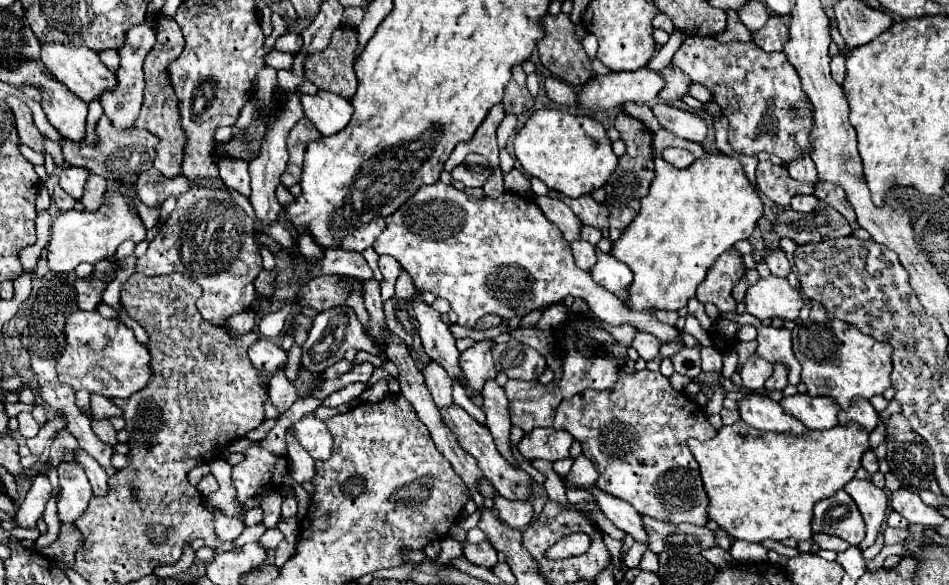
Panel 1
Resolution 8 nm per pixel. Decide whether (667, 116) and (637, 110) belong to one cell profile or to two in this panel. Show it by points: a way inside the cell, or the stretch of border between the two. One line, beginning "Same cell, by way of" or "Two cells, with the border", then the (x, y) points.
Two cells, with the border (652, 104), (652, 110), (654, 111), (656, 118), (658, 118), (658, 122), (660, 122), (660, 124), (662, 125), (662, 128)

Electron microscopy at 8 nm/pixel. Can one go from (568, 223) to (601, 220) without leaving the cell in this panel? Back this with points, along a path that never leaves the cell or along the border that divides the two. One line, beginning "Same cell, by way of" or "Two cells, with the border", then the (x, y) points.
Two cells, with the border (548, 195), (565, 202), (582, 221), (583, 225)

